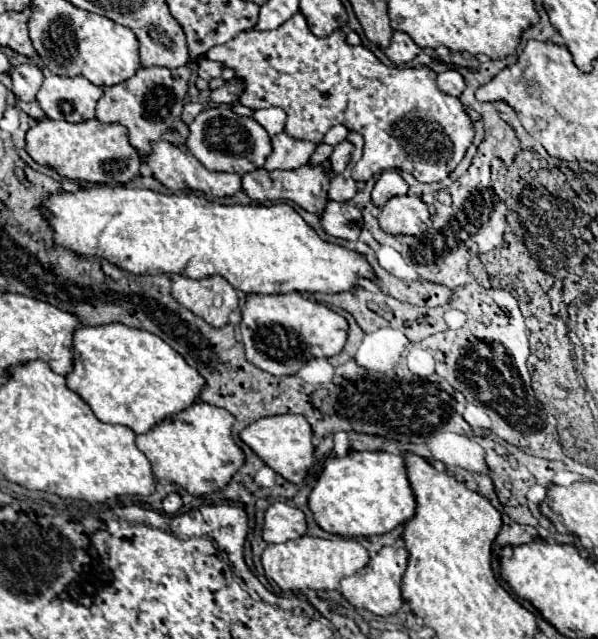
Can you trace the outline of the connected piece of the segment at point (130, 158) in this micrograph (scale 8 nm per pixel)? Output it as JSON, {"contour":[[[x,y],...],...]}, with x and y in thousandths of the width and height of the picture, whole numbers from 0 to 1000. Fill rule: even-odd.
{"contour":[[[72,186],[45,205],[45,239],[65,258],[89,261],[102,277],[122,283],[152,283],[169,290],[209,290],[232,274],[236,246],[219,233],[202,196],[172,196],[162,186],[112,192]]]}

